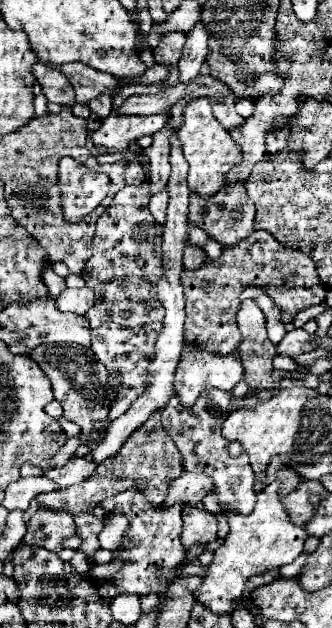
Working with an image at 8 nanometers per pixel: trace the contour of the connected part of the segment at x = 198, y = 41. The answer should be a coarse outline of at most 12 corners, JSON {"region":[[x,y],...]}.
{"region":[[202,20],[186,32],[178,62],[180,82],[190,82],[208,54]]}

